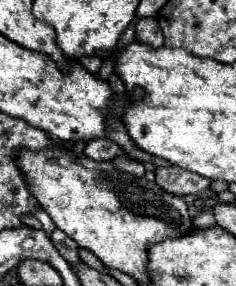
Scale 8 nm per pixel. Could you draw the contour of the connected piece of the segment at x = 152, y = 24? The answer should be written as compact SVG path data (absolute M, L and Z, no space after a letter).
M140 18L136 22L136 42L148 44L152 48L162 46L164 38L162 38L157 18Z

